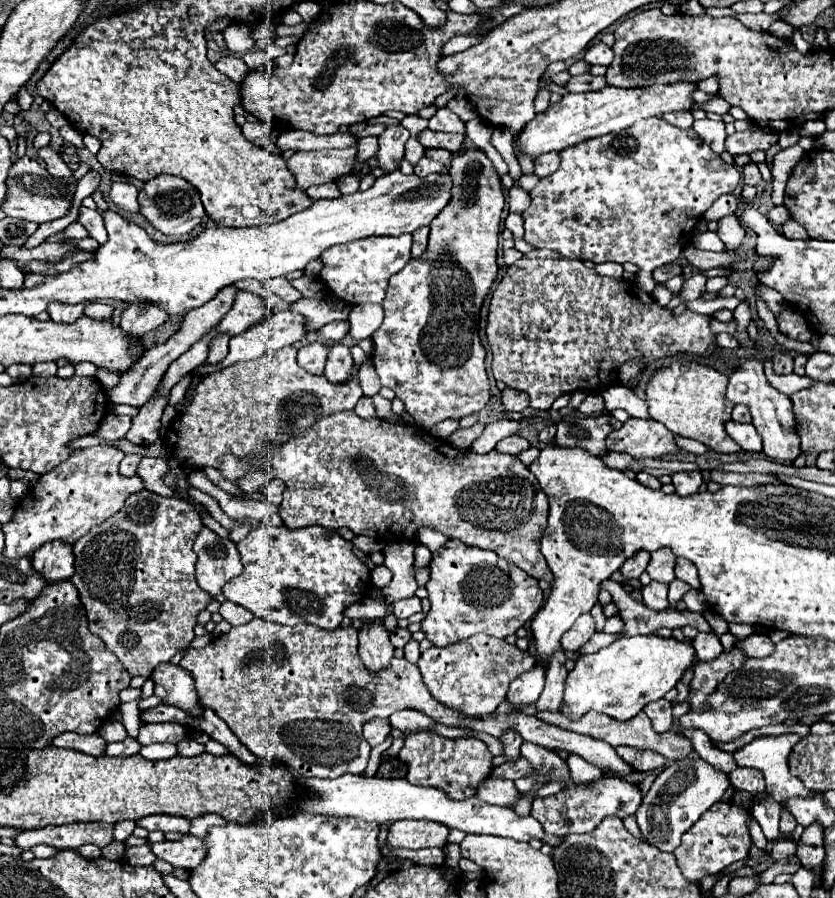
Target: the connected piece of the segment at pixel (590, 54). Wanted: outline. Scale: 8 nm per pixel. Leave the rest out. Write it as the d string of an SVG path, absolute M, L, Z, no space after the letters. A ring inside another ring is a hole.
M595 43L595 45L591 45L591 47L585 51L583 61L589 63L589 65L611 65L611 61L613 61L613 51L611 51L611 47L607 47L605 43Z

